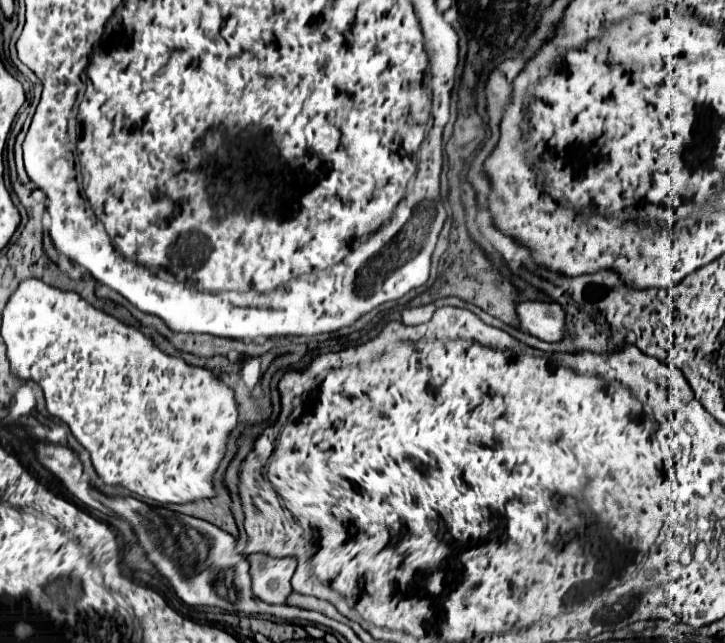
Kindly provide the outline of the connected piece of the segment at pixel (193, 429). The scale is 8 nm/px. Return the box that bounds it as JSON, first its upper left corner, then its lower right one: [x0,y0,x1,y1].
[2,279,238,503]

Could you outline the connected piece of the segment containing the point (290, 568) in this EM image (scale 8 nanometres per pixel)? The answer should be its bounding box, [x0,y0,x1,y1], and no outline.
[248,553,296,603]

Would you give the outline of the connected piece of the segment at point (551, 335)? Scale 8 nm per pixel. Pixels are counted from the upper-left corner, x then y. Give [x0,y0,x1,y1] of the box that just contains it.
[516,301,564,341]

